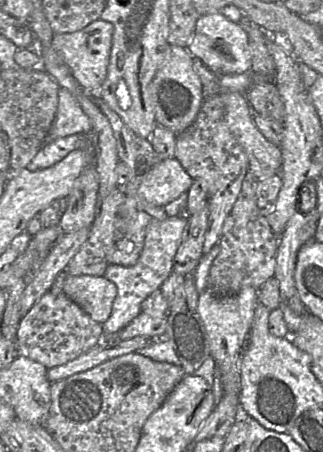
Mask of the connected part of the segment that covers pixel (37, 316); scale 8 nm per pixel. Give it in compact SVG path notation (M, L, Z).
M64 292L43 295L19 322L16 339L21 356L43 364L47 369L67 363L101 341L102 324L92 320Z

